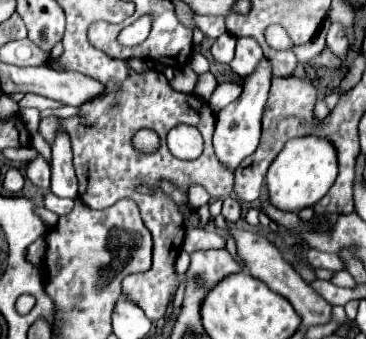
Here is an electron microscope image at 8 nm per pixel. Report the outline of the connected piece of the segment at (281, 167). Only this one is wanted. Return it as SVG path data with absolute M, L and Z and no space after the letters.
M301 136L289 140L277 154L265 176L269 202L283 212L299 212L317 204L337 178L337 154L329 140L317 136Z

